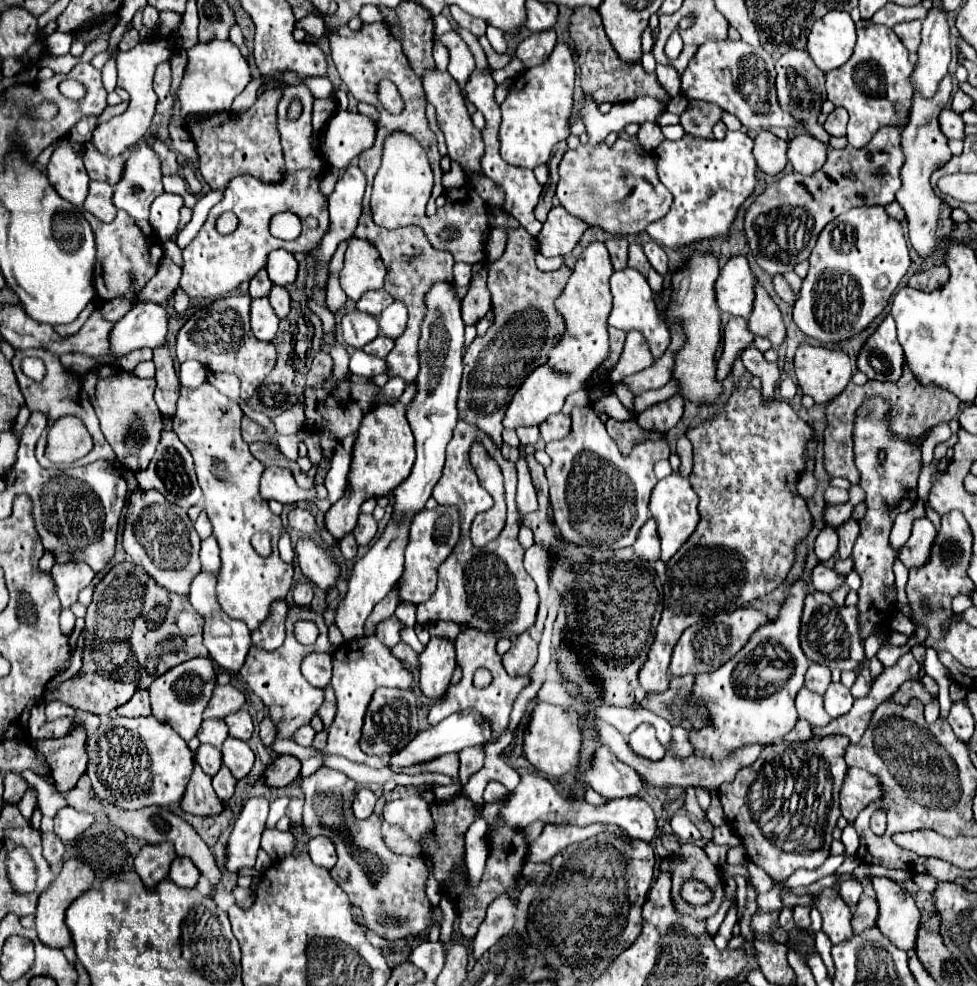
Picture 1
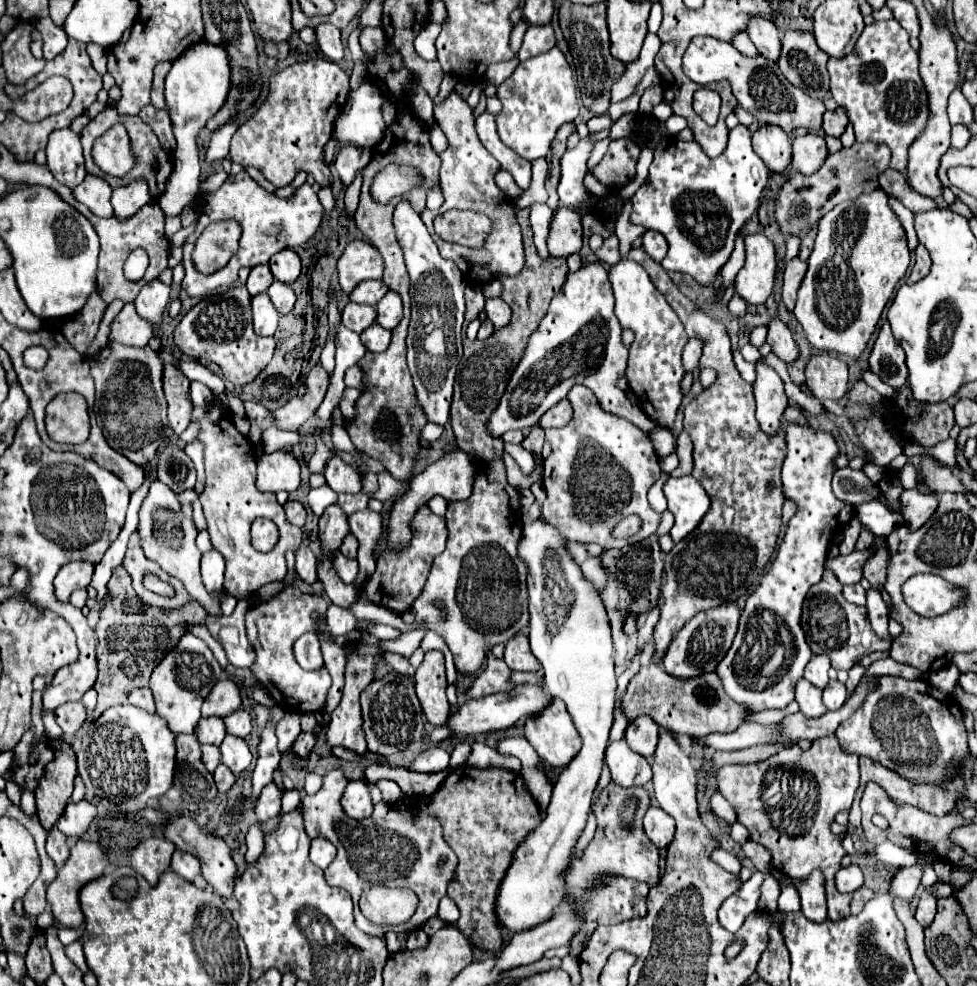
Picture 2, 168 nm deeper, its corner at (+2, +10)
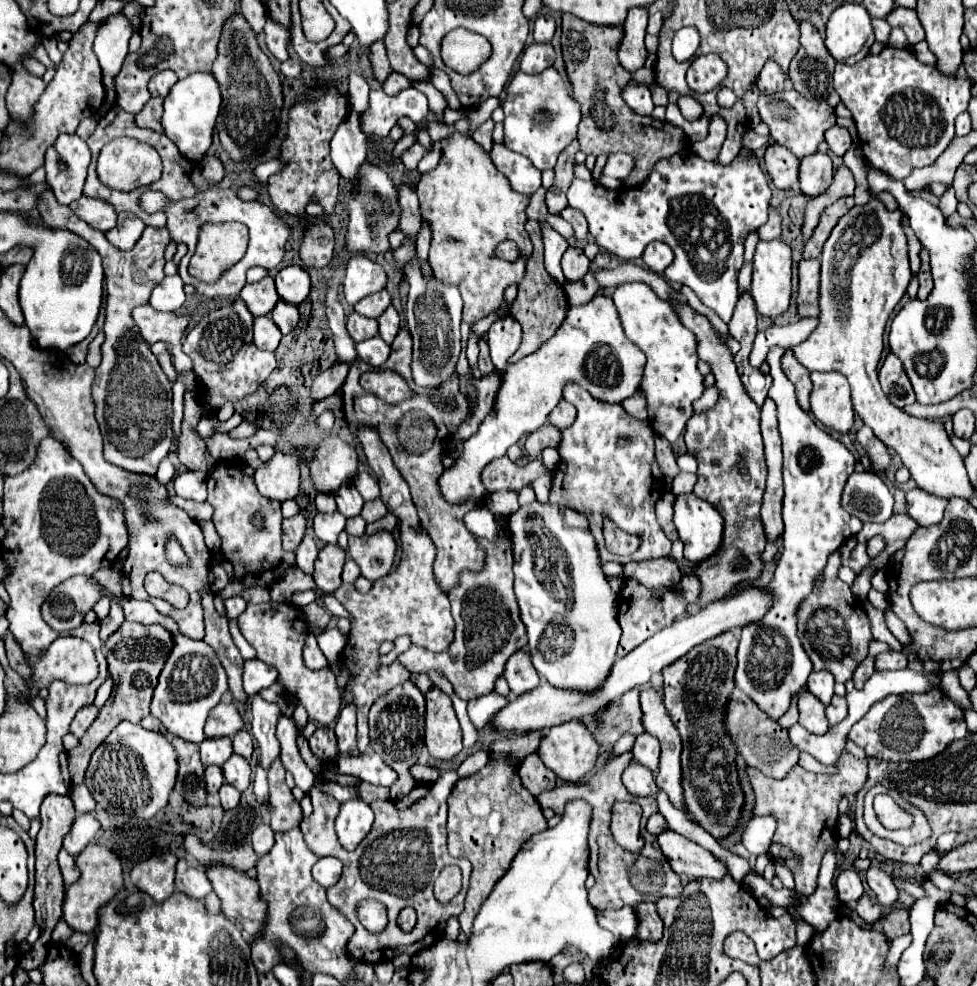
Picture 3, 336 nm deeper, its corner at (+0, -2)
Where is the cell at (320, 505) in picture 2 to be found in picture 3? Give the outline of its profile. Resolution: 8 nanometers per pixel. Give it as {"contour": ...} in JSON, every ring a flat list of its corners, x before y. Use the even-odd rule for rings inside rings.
{"contour":[[317,512,317,516,315,516,315,534,317,534,317,538,321,538,325,544,337,544,337,536,345,528,345,520,347,518,341,516,339,512,335,512,335,514],[321,526,323,526,323,530,321,530]]}

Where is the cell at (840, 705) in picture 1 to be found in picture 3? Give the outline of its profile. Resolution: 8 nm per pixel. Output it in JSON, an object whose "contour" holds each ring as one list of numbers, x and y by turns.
{"contour":[[833,696,831,704,827,706,827,718,829,718,829,724,839,724,843,718,847,716,847,700,841,698,841,696]]}

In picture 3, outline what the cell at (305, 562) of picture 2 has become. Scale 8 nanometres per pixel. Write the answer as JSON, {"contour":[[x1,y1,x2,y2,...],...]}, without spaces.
{"contour":[[305,536,303,538,303,542,299,544,299,548,297,548,297,566,303,570,303,572,307,572,307,574,311,574,313,572,313,562,317,560,317,546,315,546,315,540,311,538,311,536]]}

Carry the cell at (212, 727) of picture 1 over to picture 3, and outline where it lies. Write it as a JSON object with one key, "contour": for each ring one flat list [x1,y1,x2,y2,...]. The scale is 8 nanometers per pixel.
{"contour":[[207,738,205,742,201,742,201,760,205,766,223,766,231,756,231,738]]}

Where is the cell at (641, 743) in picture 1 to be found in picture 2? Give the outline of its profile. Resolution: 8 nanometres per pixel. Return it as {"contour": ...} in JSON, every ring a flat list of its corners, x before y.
{"contour":[[637,716,625,730,625,742,641,756,653,756,659,740,659,726,651,716]]}

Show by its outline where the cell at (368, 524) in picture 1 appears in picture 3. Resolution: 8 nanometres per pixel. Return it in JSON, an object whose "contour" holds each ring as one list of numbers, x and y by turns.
{"contour":[[377,532,373,536,349,538,349,556,361,568,361,574,367,580,377,580,387,574,395,560,395,538,389,532]]}

